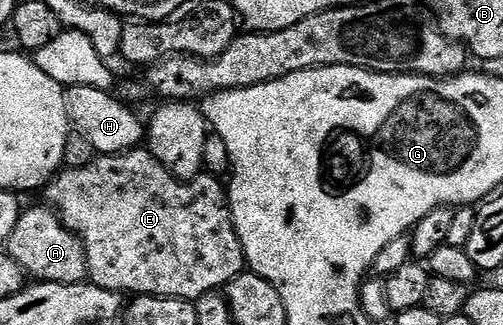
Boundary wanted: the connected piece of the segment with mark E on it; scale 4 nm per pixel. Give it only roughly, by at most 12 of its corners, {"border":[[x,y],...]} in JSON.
{"border":[[147,148],[64,169],[46,205],[87,276],[194,302],[244,273],[228,187]]}

